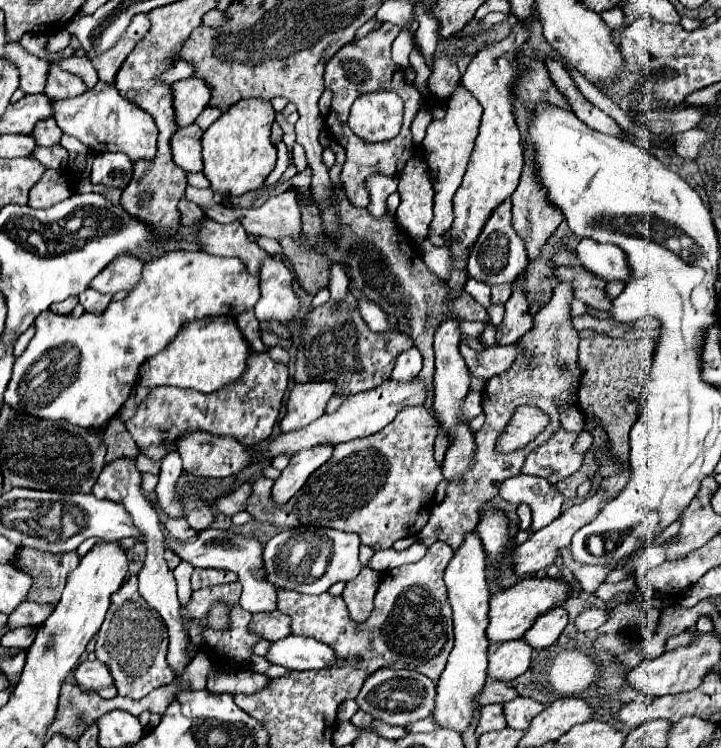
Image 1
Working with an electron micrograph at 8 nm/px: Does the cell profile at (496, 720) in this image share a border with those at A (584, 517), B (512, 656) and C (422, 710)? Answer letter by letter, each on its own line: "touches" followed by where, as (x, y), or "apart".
A: apart
B: apart
C: apart

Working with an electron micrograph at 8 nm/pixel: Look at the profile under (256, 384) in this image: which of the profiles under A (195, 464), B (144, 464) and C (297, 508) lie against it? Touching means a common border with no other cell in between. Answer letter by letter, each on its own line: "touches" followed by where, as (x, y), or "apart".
A: touches (212, 434)
B: touches (148, 455)
C: apart

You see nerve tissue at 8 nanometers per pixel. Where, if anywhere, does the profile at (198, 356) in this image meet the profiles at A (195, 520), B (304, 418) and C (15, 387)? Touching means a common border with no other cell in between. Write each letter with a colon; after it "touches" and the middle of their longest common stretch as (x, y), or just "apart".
A: apart
B: apart
C: touches (176, 337)

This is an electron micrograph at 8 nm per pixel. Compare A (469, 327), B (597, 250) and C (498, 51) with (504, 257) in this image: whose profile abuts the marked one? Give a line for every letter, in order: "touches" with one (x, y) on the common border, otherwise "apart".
A: apart
B: apart
C: touches (479, 234)

